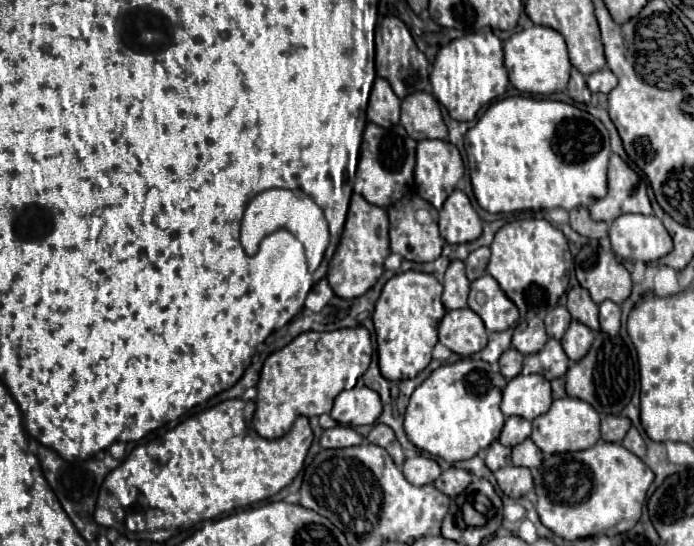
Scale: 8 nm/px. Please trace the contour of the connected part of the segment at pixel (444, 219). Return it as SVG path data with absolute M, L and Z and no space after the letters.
M453 190L439 211L438 226L441 236L449 244L463 244L481 236L483 222L471 206L467 194Z

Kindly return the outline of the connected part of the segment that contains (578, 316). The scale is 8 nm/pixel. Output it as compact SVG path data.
M575 286L569 290L567 294L567 310L571 312L571 316L579 322L583 322L585 326L589 326L591 330L599 328L599 308L597 304L591 300L589 292L581 286Z

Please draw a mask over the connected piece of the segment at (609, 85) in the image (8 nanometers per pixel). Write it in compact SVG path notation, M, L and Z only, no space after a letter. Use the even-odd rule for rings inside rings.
M603 68L603 70L597 70L587 76L587 86L591 92L605 92L607 94L617 86L617 76L609 68Z

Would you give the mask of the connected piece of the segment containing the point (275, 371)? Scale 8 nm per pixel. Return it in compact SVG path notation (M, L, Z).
M341 328L333 332L303 332L285 348L273 352L261 370L257 384L257 410L253 426L263 438L285 436L297 416L329 414L339 392L353 388L371 362L373 346L367 328Z

